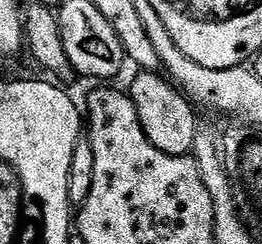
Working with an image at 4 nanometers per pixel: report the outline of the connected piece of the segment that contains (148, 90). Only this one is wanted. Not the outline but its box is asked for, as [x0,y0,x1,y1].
[127,71,199,155]

